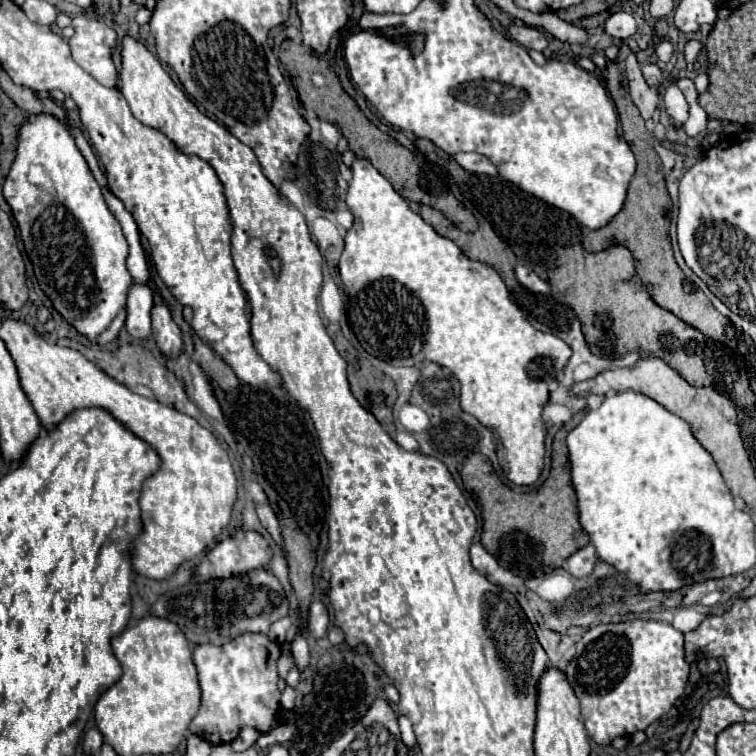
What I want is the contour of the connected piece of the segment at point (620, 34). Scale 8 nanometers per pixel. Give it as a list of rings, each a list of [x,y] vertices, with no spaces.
[[[616,12],[612,14],[608,20],[606,20],[606,32],[612,36],[612,38],[620,38],[620,40],[626,40],[630,38],[634,32],[636,32],[636,20],[630,12]]]

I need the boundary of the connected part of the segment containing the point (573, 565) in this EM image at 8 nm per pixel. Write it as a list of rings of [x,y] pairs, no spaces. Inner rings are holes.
[[[588,544],[588,546],[580,548],[576,554],[572,554],[570,558],[566,558],[562,568],[574,578],[586,578],[588,574],[592,574],[596,562],[598,562],[596,548],[592,544]]]

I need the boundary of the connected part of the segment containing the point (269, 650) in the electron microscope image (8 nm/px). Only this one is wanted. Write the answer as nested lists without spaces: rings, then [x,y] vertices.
[[[242,634],[224,646],[196,646],[194,664],[202,690],[202,704],[190,732],[206,738],[212,744],[232,742],[244,726],[254,726],[258,732],[276,728],[276,712],[280,710],[280,692],[276,688],[276,660],[280,646],[266,634]]]

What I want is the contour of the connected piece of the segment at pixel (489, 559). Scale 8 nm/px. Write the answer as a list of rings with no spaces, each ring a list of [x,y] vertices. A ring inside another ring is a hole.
[[[472,544],[472,548],[470,548],[470,560],[472,560],[472,566],[480,574],[492,574],[498,568],[498,562],[494,560],[494,556],[482,544]]]

